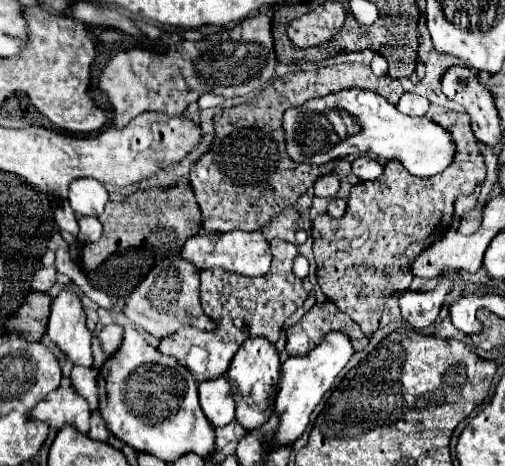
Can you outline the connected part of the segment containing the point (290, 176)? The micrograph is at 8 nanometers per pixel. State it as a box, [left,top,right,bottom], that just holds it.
[190,63,404,233]

